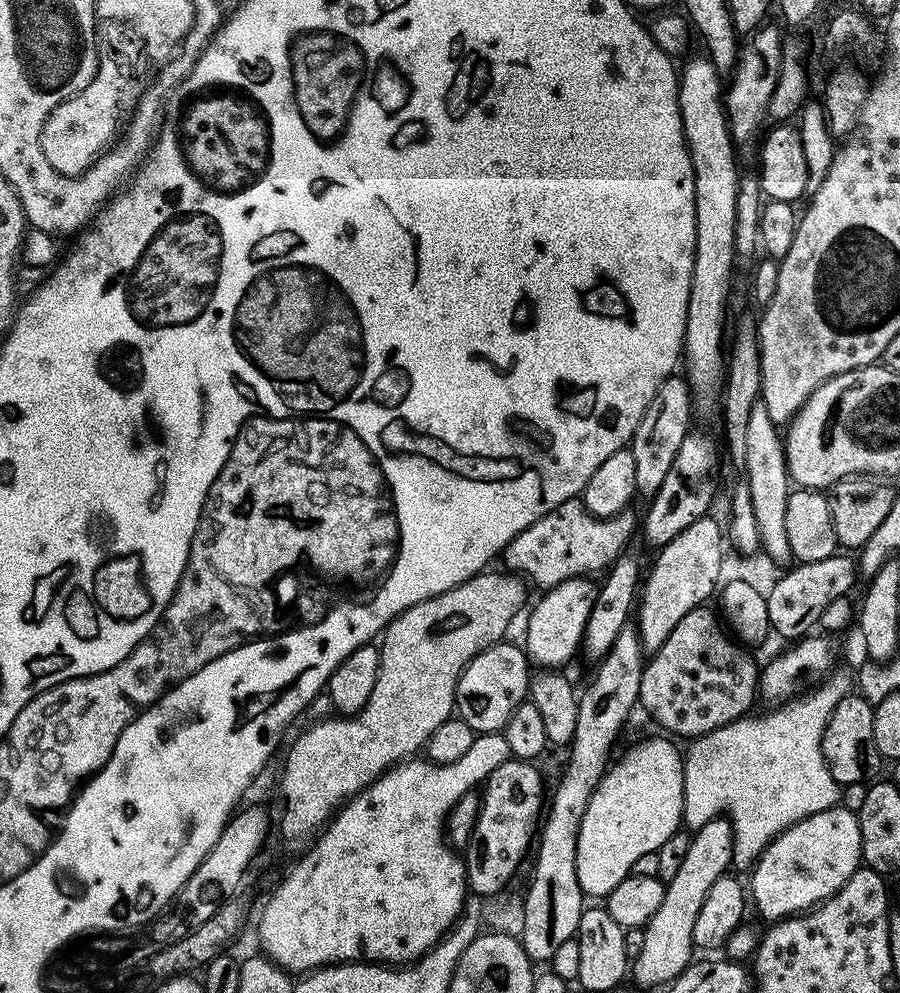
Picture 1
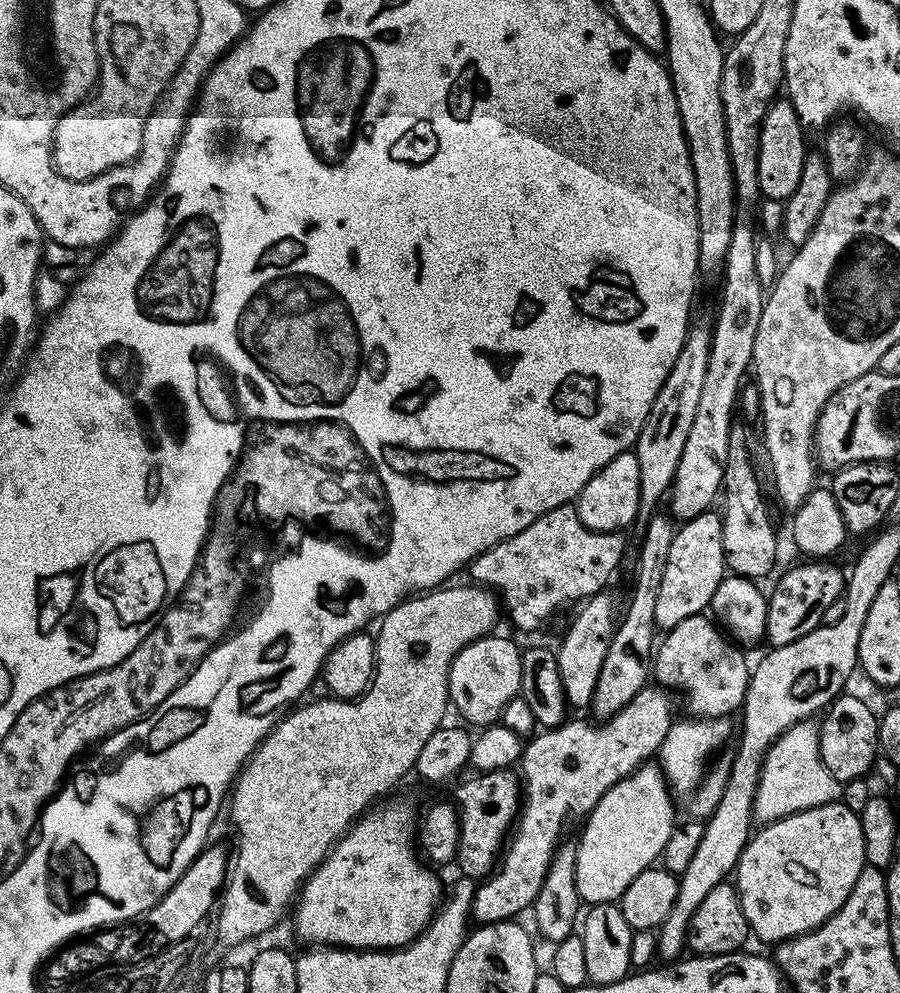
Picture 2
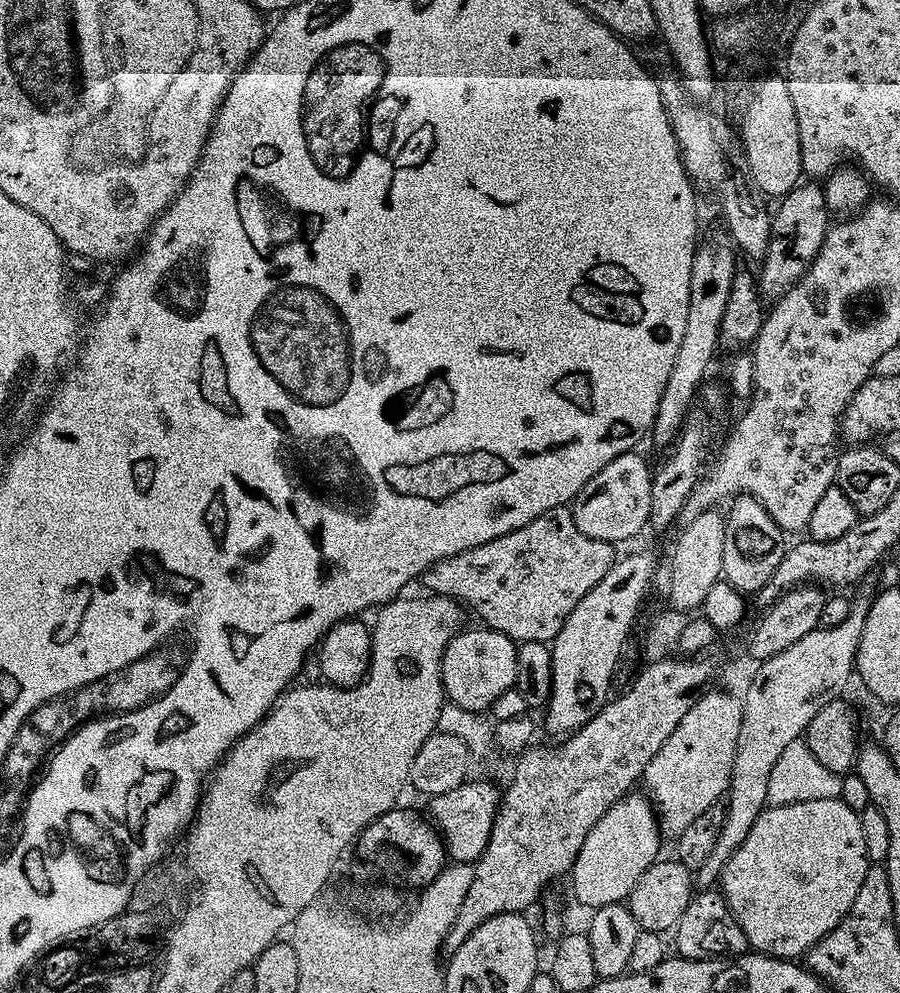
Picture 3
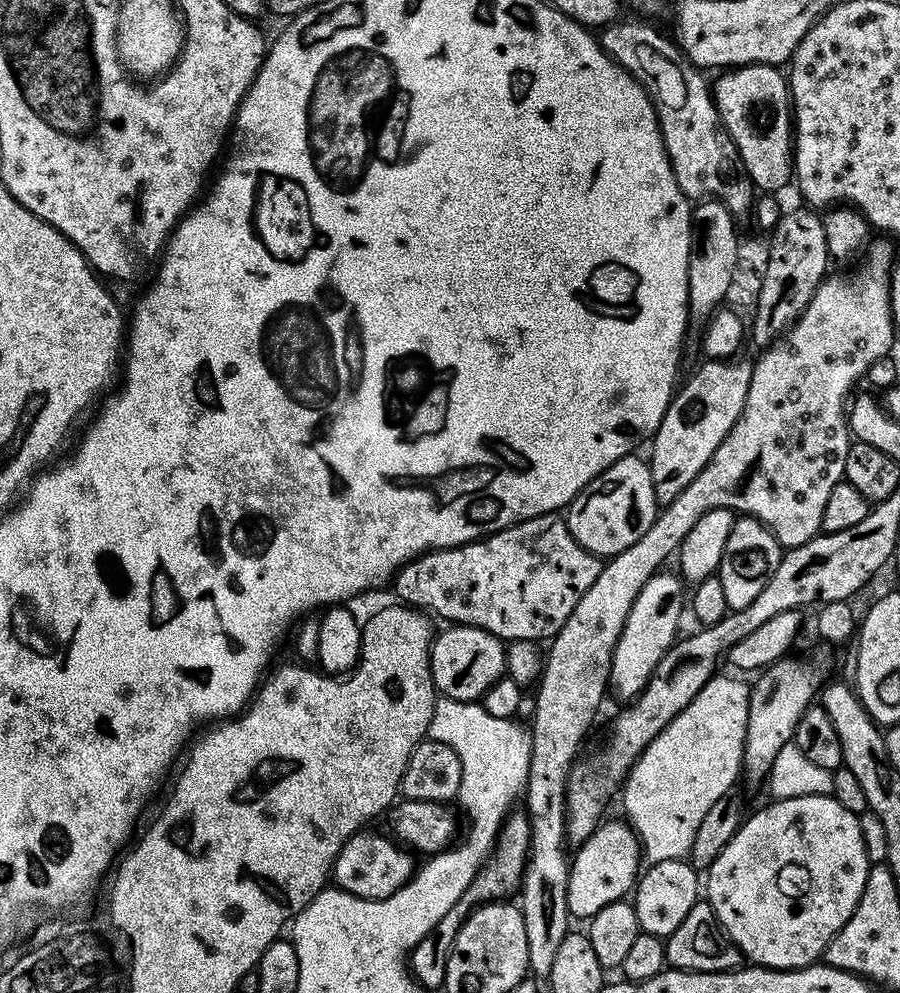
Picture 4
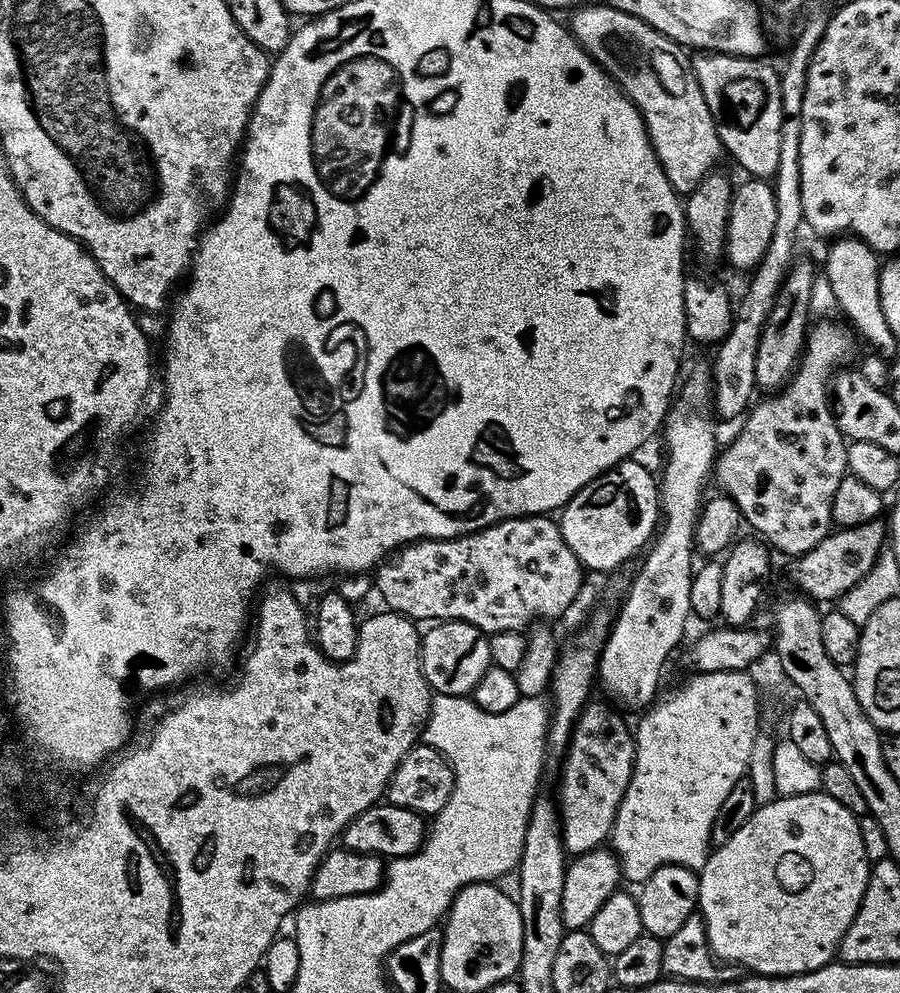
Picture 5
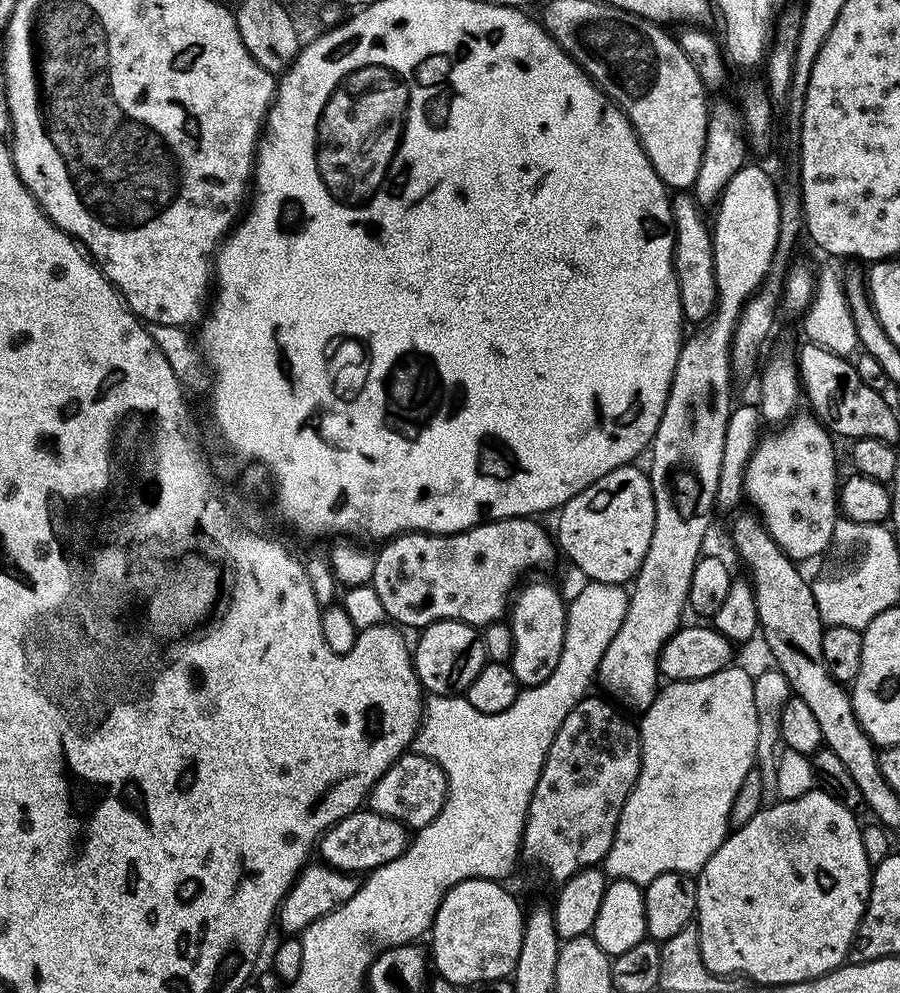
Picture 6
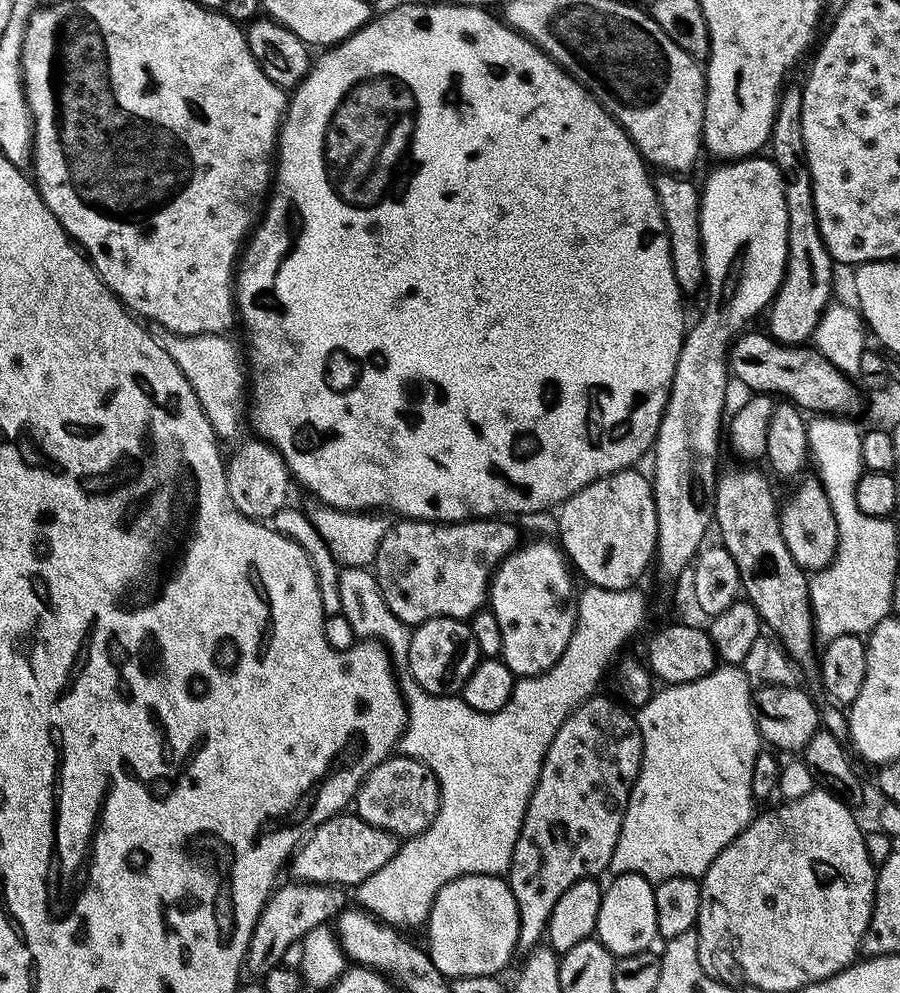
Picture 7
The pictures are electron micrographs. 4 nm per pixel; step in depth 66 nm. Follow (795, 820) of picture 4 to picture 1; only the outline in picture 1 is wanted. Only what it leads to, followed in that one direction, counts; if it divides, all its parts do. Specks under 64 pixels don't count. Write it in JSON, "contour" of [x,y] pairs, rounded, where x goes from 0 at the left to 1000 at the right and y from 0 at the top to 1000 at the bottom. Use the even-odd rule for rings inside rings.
{"contour":[[[937,812],[913,816],[879,830],[849,854],[833,875],[833,906],[853,925],[870,926],[873,922],[892,920],[924,902],[957,873],[956,823]]]}

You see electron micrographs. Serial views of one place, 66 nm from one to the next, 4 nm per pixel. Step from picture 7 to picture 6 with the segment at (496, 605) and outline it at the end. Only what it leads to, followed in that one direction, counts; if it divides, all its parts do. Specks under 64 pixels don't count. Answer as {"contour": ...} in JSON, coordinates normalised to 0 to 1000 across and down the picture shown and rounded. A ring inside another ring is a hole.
{"contour":[[[591,584],[578,597],[576,596],[568,605],[567,619],[562,624],[571,638],[567,668],[573,686],[582,693],[592,693],[607,687],[607,683],[616,679],[616,671],[620,671],[620,663],[624,663],[631,614],[629,604],[622,601],[621,594],[604,584]]]}

